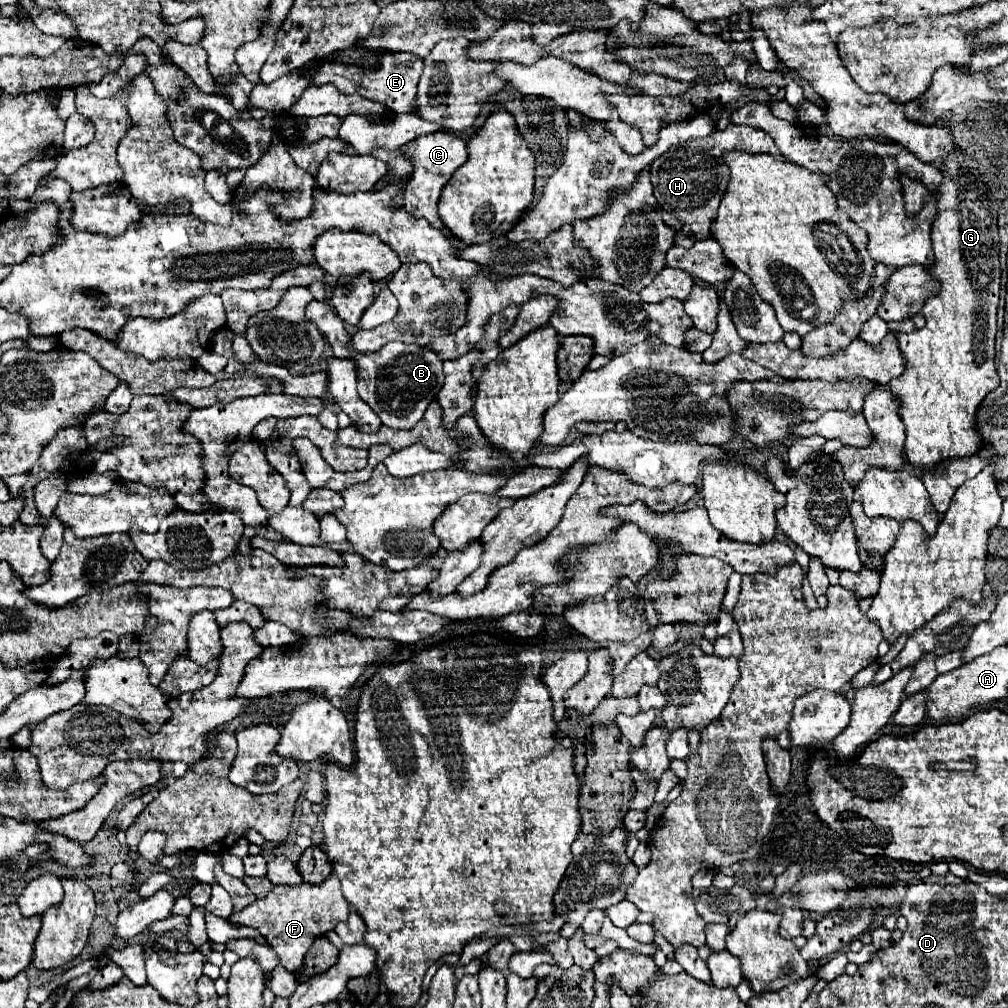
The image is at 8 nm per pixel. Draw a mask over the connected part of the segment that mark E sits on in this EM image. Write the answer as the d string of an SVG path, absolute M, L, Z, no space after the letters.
M386 52L382 54L380 68L364 68L358 64L342 64L342 62L322 62L322 66L310 70L310 78L314 84L332 82L344 94L360 94L374 102L388 106L396 114L416 112L416 86L422 74L422 58L406 54L406 52Z

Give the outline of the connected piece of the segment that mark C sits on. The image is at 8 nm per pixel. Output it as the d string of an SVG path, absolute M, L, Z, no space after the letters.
M442 130L442 132L428 134L428 136L420 136L412 142L408 142L406 148L402 148L402 150L406 154L410 154L414 160L414 174L404 188L404 208L414 218L426 218L434 228L442 230L444 224L438 216L438 198L440 198L442 186L446 186L450 176L466 162L468 146L452 130Z

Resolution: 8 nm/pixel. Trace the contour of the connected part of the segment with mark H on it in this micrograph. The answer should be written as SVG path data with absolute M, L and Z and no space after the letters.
M728 124L724 132L714 130L706 138L690 140L682 146L672 146L666 154L652 162L650 178L658 204L668 212L678 214L678 218L684 222L684 230L694 224L694 238L676 238L676 246L690 248L698 240L712 236L712 222L718 216L720 200L730 182L730 170L724 164L722 156L730 150L742 150L748 154L770 154L776 160L784 160L780 150L774 146L774 142L770 142L770 138L766 138L766 134L762 134L762 130L750 130L750 126Z

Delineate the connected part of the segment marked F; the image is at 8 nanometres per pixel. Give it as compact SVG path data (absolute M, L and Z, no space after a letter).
M330 874L318 886L308 886L306 882L302 886L274 886L266 898L256 900L242 912L230 914L228 922L258 930L258 934L278 952L280 964L286 970L294 972L298 970L298 966L302 966L302 958L306 956L314 940L330 932L338 922L344 922L348 918L348 912L350 904L342 894L338 876Z

